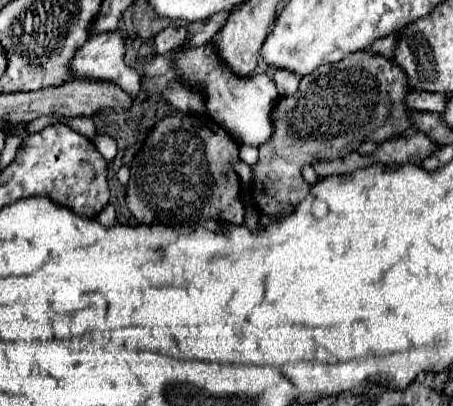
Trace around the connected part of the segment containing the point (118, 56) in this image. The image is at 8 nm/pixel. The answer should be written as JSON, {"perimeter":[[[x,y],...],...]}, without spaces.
{"perimeter":[[[121,30],[105,32],[105,34],[95,34],[91,40],[85,42],[83,48],[79,48],[71,60],[71,70],[77,78],[91,78],[91,80],[111,80],[117,82],[131,98],[141,96],[141,74],[137,70],[129,68],[123,62],[125,56],[125,42]]]}

